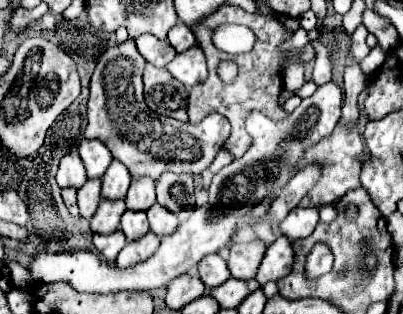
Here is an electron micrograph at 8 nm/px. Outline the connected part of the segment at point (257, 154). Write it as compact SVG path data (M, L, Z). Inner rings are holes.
M327 82L323 86L319 86L315 90L313 96L305 98L291 114L291 118L283 120L279 124L279 130L281 132L271 132L271 124L267 124L267 116L259 114L259 112L253 112L249 118L247 118L247 132L253 136L253 146L237 160L233 160L229 166L225 166L221 172L217 172L213 176L213 182L209 186L209 202L201 208L197 208L193 212L193 216L185 222L185 224L179 224L177 230L169 236L163 236L161 238L161 246L157 248L157 252L147 258L145 262L139 262L135 266L129 266L129 268L117 268L109 262L103 262L97 258L97 254L93 254L91 250L85 250L85 248L77 248L77 250L69 250L69 252L37 252L29 264L29 272L31 272L31 278L35 282L67 282L73 290L77 292L89 292L89 294L109 294L109 292L133 292L133 290L155 290L155 288L161 288L161 286L167 286L173 278L189 272L189 268L197 266L199 260L207 254L213 254L213 252L219 252L221 248L229 246L231 240L233 240L233 230L235 230L235 224L241 216L245 216L255 202L259 202L261 198L265 198L269 192L275 192L277 186L283 186L289 178L291 178L291 166L295 164L295 160L303 158L303 152L309 148L309 144L315 144L319 142L323 136L331 134L339 116L341 116L341 104L343 104L343 92L341 88L335 84L335 82Z

